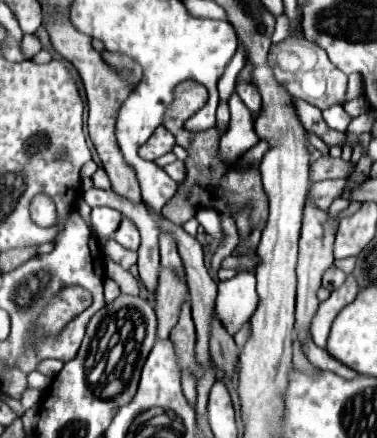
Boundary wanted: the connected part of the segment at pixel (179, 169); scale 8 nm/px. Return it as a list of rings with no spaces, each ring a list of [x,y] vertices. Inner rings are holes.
[[[177,160],[177,162],[173,162],[173,164],[167,164],[163,170],[165,170],[175,182],[183,182],[183,180],[185,180],[185,164],[183,164],[181,160]]]

